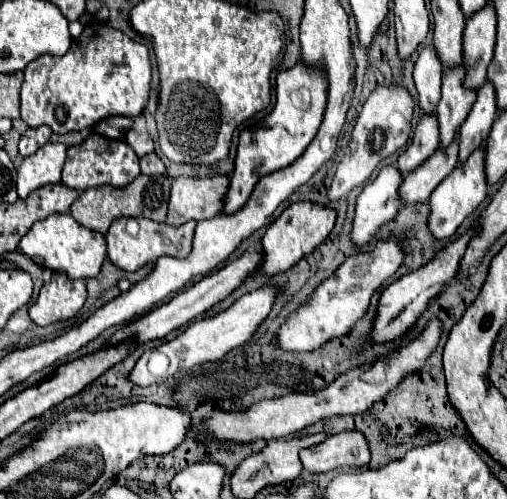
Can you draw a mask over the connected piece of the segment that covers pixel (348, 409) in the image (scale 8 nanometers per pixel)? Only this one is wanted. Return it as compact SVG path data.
M435 317L427 323L427 327L413 341L409 341L403 347L401 357L397 357L391 363L391 367L381 367L375 361L369 365L349 369L347 373L339 375L333 383L329 383L329 387L315 391L315 393L289 393L279 399L259 401L257 405L253 405L251 409L241 411L241 413L239 411L215 413L211 419L207 419L201 425L201 433L211 433L213 437L217 437L221 441L239 441L239 443L251 443L255 439L269 441L269 439L279 439L279 437L285 437L291 433L299 433L305 427L309 427L317 421L335 417L335 415L361 415L367 409L371 409L373 403L381 401L391 389L401 385L411 373L419 373L419 369L423 369L427 359L437 349L441 335L443 335L443 321L439 317Z

